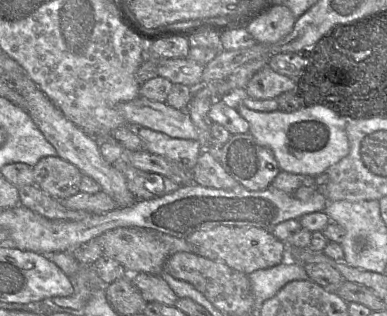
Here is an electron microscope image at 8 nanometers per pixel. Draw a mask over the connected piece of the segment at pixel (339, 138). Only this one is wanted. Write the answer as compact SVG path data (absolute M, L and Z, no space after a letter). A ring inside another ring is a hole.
M241 104L238 113L248 122L248 133L255 142L272 152L281 171L315 177L349 153L345 119L323 106L300 108L287 113L280 110L253 111Z

